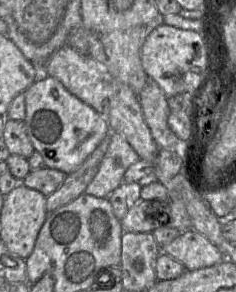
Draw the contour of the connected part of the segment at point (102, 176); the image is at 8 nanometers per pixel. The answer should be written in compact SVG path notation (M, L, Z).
M110 130L108 149L85 193L98 198L108 198L124 181L126 170L139 159L127 140L120 133Z

